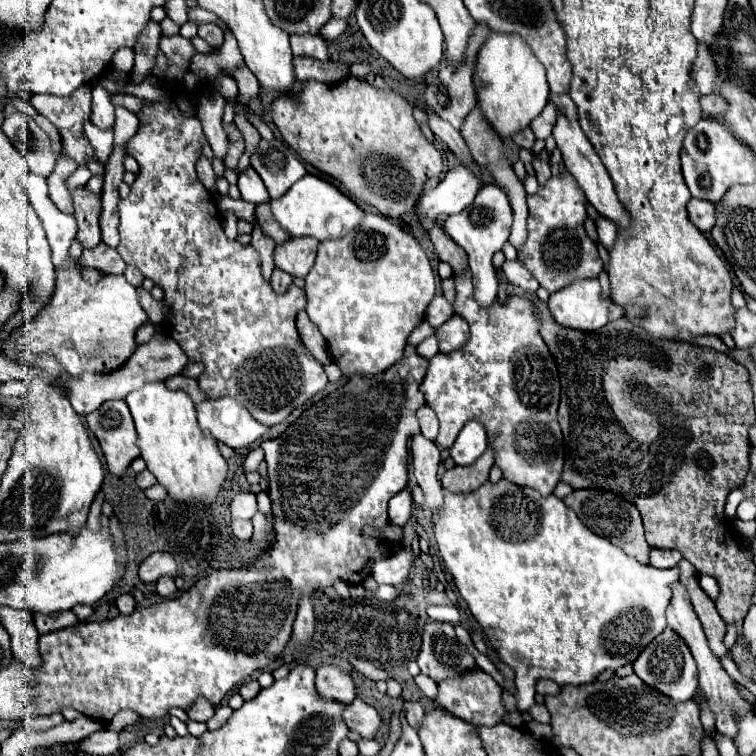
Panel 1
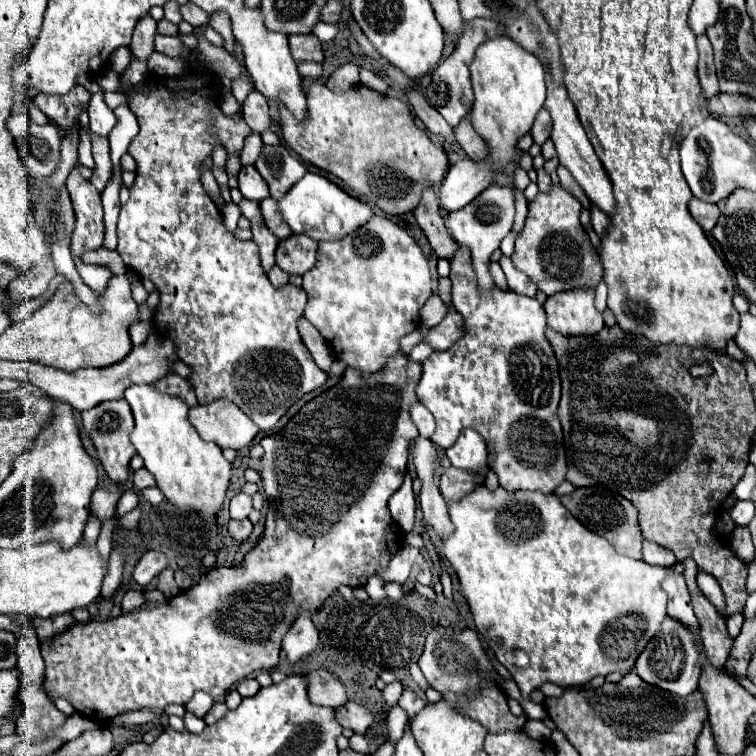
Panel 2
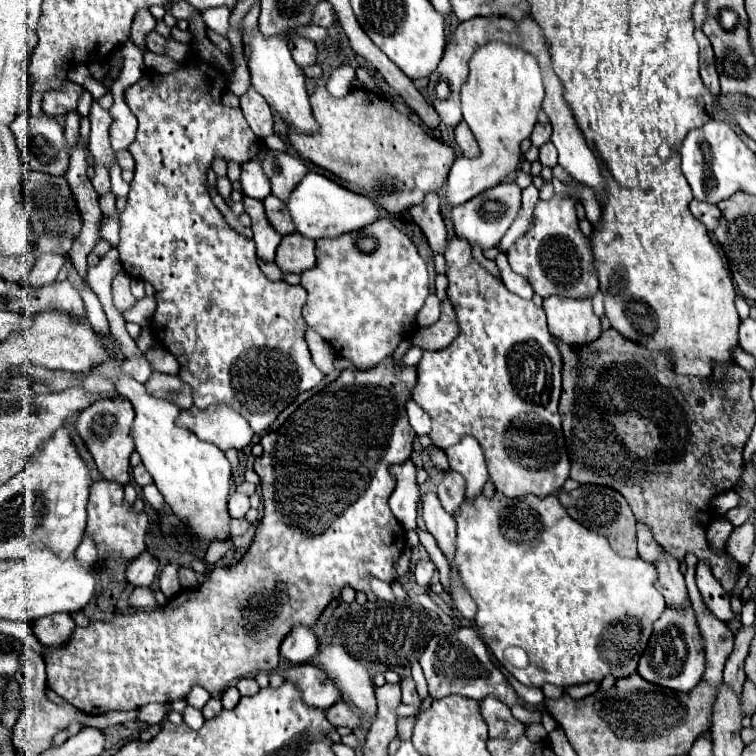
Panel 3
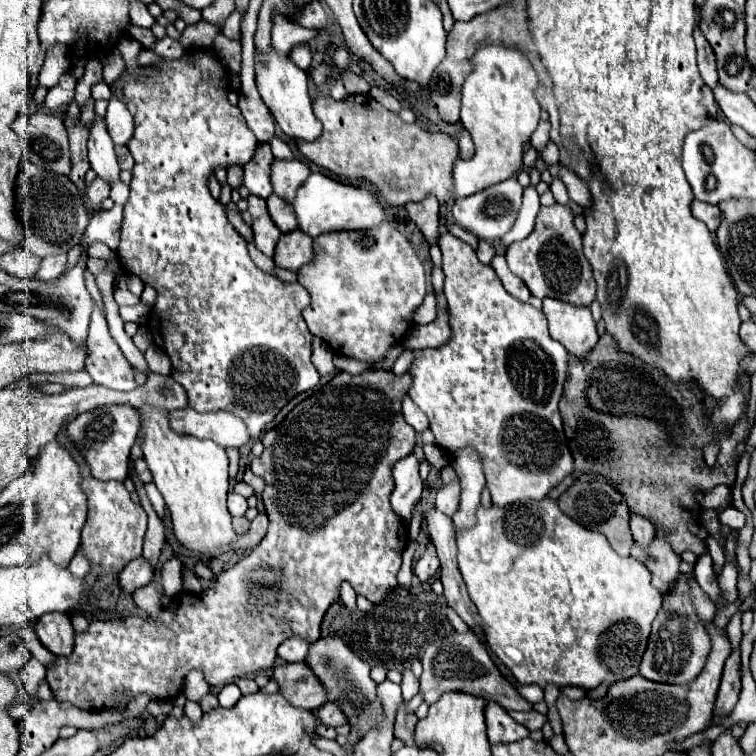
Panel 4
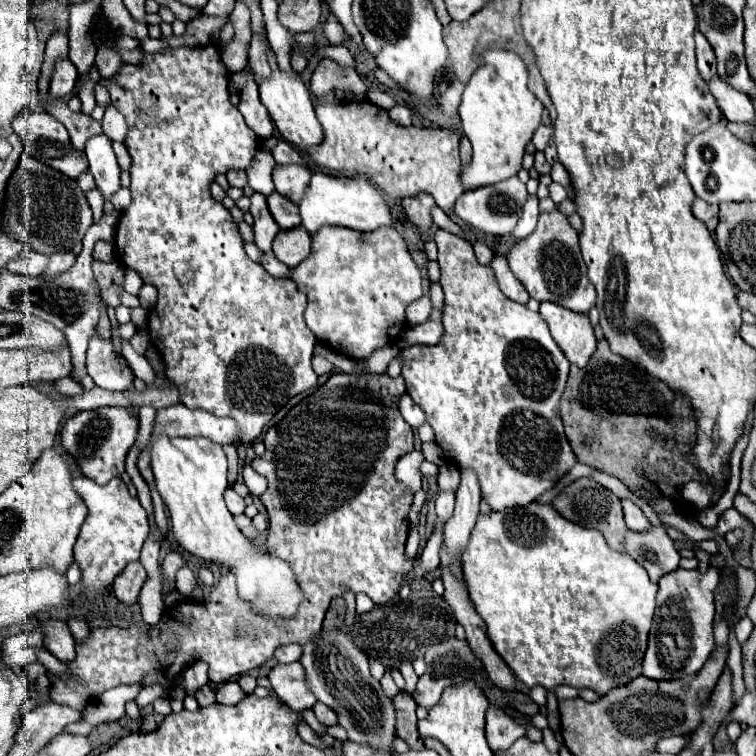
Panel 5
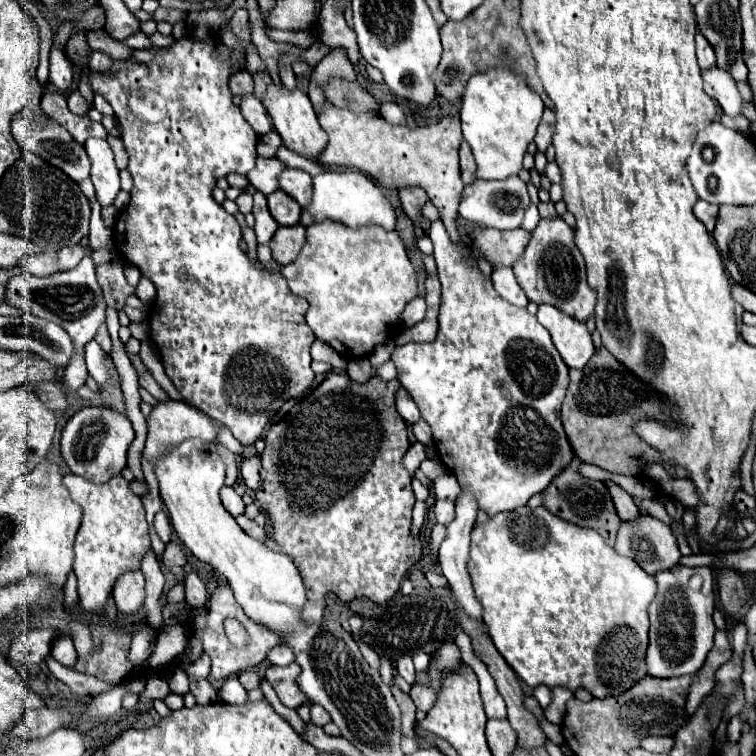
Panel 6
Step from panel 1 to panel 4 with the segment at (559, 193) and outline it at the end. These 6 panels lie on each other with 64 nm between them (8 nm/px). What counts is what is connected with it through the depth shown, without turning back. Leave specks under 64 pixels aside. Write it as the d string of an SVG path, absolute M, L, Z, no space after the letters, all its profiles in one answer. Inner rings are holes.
M540 206L532 234L520 242L510 244L506 250L506 260L510 270L526 282L536 298L550 296L578 306L586 306L596 298L596 280L590 262L582 252L582 234L576 230L574 214L568 206ZM556 270L566 270L562 272L564 278L560 278Z

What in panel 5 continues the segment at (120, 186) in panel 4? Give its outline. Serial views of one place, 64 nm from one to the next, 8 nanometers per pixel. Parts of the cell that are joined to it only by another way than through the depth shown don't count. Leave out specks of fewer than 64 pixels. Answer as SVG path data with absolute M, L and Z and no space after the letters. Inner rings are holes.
M120 187L119 190L111 197L110 201L116 210L126 210L131 202L131 194L129 188Z

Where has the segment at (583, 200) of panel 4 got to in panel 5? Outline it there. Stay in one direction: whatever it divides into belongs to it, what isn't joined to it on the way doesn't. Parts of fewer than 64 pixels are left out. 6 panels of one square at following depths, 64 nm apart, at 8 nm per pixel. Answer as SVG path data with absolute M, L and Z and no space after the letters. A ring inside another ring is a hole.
M554 162L554 164L552 164L552 172L550 172L550 176L552 176L554 182L560 182L560 184L566 188L568 198L574 198L574 196L576 196L576 190L574 190L574 186L572 186L572 178L570 178L568 170L566 170L560 162Z

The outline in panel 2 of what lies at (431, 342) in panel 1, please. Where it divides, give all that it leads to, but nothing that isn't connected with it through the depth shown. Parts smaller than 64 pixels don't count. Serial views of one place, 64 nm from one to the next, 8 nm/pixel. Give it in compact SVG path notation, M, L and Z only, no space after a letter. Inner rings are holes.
M420 342L418 346L414 346L412 348L412 352L410 352L410 358L412 360L416 360L416 362L424 362L430 354L434 352L434 348L430 346L430 344L426 344L426 342Z

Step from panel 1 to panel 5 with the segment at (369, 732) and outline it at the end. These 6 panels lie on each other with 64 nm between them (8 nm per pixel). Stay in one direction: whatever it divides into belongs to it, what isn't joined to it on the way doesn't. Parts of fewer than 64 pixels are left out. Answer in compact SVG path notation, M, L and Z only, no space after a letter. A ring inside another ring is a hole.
M318 702L316 708L312 708L312 710L314 710L316 718L318 718L324 726L334 726L334 724L338 724L338 716L336 716L336 712L334 712L332 708L328 708L326 704Z

